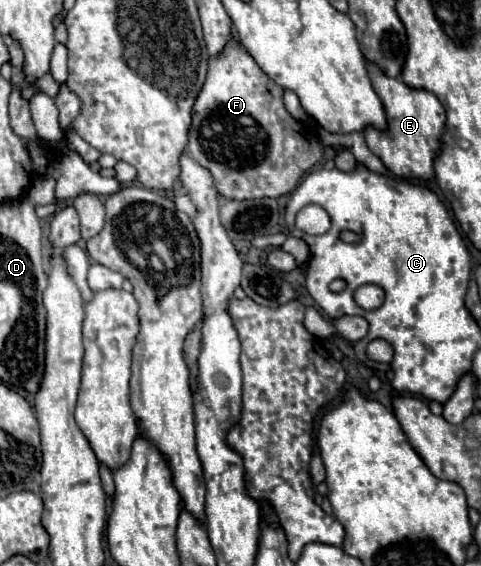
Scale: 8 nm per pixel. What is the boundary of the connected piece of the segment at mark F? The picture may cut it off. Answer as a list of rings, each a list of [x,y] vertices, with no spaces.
[[[233,39],[217,59],[209,59],[207,81],[193,107],[193,125],[187,153],[191,153],[191,157],[211,173],[217,193],[227,199],[245,201],[291,193],[301,177],[323,159],[323,145],[319,143],[317,135],[311,133],[311,129],[303,127],[285,111],[283,89],[275,85],[259,69],[255,59]]]

